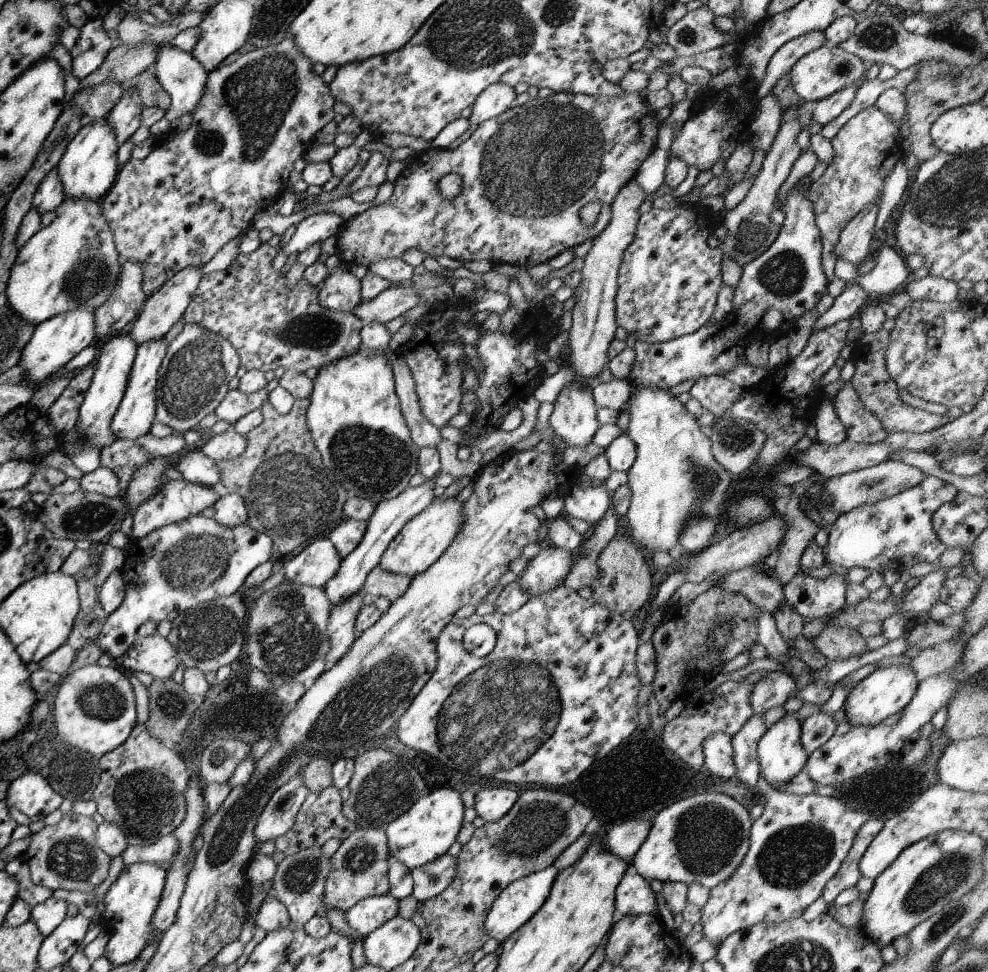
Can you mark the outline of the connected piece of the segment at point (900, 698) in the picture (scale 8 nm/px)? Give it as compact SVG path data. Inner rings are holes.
M889 666L889 668L878 667L869 676L857 682L855 687L847 695L843 708L845 717L851 725L869 727L880 724L888 716L901 713L901 710L911 701L918 686L917 678L911 667Z

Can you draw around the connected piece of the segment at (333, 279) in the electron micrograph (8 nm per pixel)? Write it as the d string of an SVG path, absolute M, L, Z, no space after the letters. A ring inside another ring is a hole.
M339 262L339 265L323 280L317 296L319 306L326 312L352 313L359 302L362 302L359 297L360 282L349 269L349 266Z

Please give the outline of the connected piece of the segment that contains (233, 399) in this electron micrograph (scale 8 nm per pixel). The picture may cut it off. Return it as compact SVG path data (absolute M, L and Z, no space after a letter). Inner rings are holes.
M265 387L255 393L243 393L237 389L228 390L212 413L219 421L225 421L232 427L239 418L256 408L259 409L266 398L268 392Z

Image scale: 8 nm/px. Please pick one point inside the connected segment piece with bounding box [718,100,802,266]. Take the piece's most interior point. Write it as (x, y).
(749, 231)

